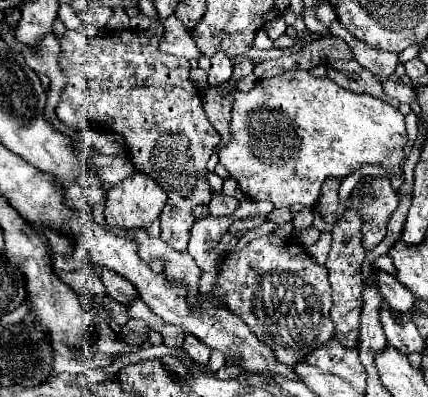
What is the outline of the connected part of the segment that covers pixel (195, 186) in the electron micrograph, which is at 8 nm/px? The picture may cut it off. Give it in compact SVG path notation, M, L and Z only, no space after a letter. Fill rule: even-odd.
M155 20L151 26L155 28L113 30L95 38L87 38L77 30L67 30L59 38L61 44L59 66L67 78L67 86L63 86L61 102L55 112L57 118L73 130L81 130L81 126L87 126L89 122L97 122L113 130L115 134L123 136L135 168L151 176L167 192L167 206L159 216L161 240L181 252L187 248L189 230L195 222L193 208L197 204L207 204L211 198L211 188L207 182L209 170L205 164L215 152L215 146L219 144L221 138L205 116L199 90L189 80L189 70L191 70L189 60L161 54L157 46L163 36L163 24Z

